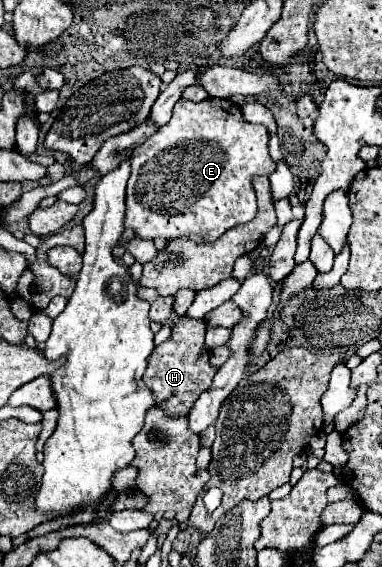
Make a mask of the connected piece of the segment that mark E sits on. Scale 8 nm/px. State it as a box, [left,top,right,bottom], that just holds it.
[124,98,276,244]

